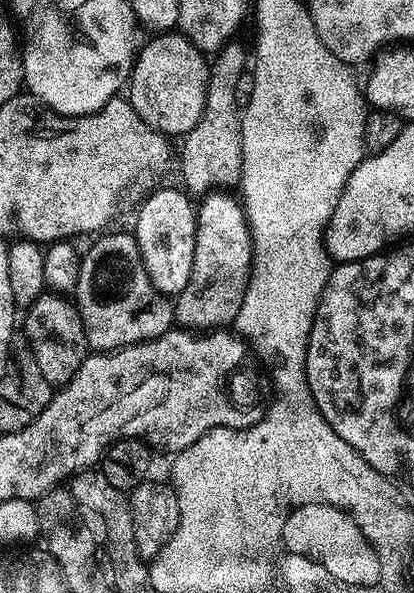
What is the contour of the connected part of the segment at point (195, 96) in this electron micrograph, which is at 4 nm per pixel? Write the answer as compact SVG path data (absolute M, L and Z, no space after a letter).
M180 31L162 32L149 39L153 40L147 41L145 45L142 43L136 53L133 71L127 81L128 102L139 114L139 118L143 118L143 122L147 122L156 132L163 132L170 138L184 137L203 114L209 64L203 53Z

